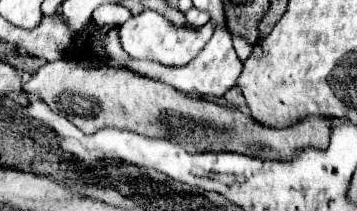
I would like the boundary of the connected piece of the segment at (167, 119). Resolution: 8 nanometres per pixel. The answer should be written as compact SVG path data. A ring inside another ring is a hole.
M56 60L48 62L42 66L30 82L24 84L24 92L40 96L54 112L70 118L74 126L78 126L86 134L94 134L102 128L120 128L120 130L132 130L142 136L150 138L166 138L170 142L178 142L184 146L186 152L196 154L196 152L236 152L244 156L258 156L264 160L292 160L296 156L296 150L304 150L304 146L316 146L324 150L328 146L328 134L330 134L330 124L328 118L324 116L312 116L302 120L300 124L288 126L288 128L268 128L262 124L256 124L250 114L240 112L238 108L230 106L220 106L216 102L204 100L204 98L192 98L174 86L168 86L164 82L144 78L136 72L130 72L126 68L116 68L108 66L106 62L100 60ZM128 88L138 88L140 90L140 100L138 94L132 94Z

